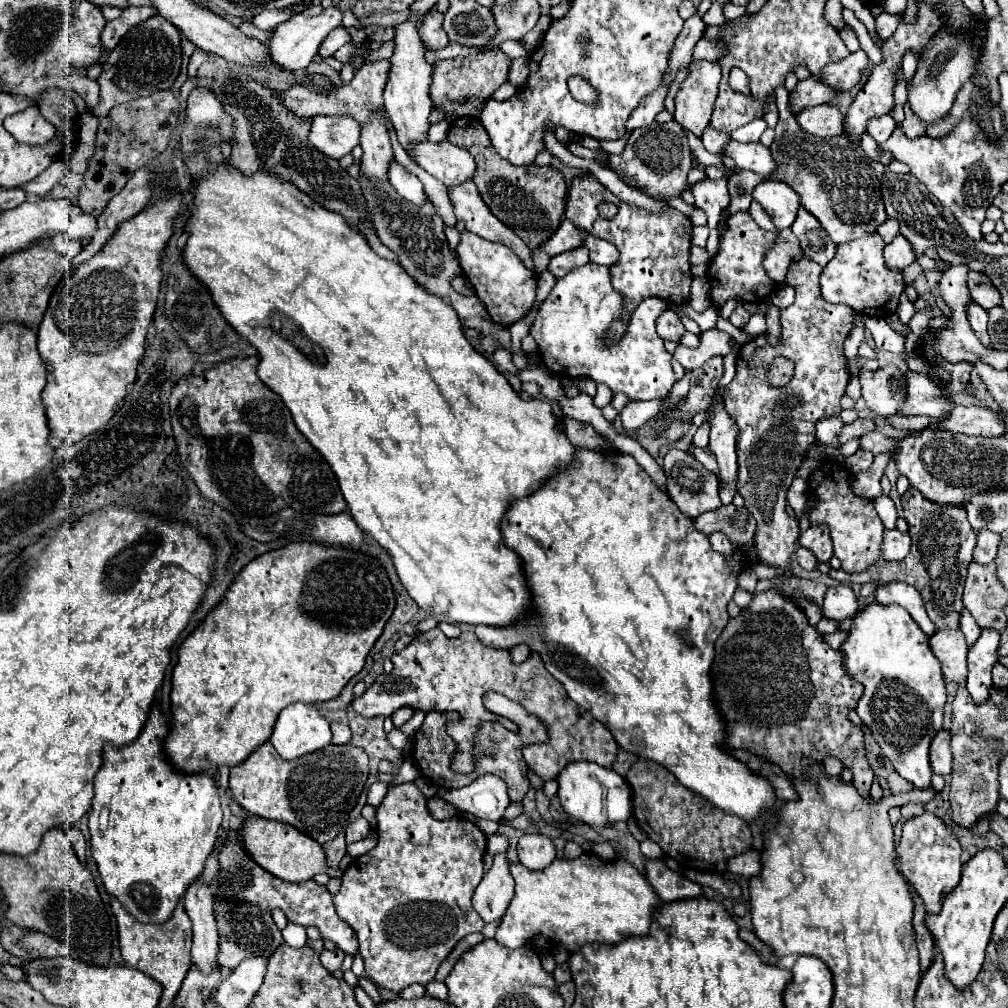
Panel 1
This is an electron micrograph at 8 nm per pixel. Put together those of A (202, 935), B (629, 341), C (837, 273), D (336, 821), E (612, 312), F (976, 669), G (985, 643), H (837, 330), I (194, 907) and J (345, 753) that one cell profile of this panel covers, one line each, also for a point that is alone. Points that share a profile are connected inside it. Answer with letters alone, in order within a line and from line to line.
A I
B E
C
D J
F G
H

